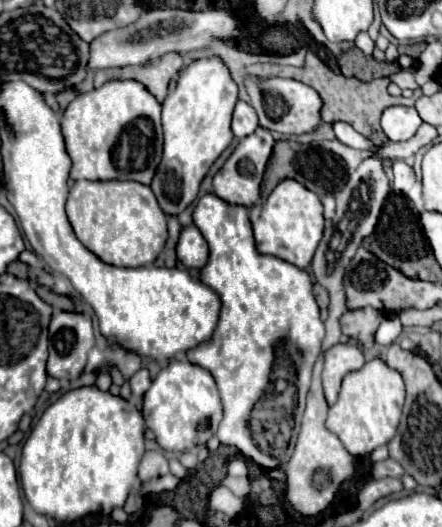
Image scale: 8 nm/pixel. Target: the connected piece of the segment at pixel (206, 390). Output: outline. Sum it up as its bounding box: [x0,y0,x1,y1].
[143,360,223,452]

